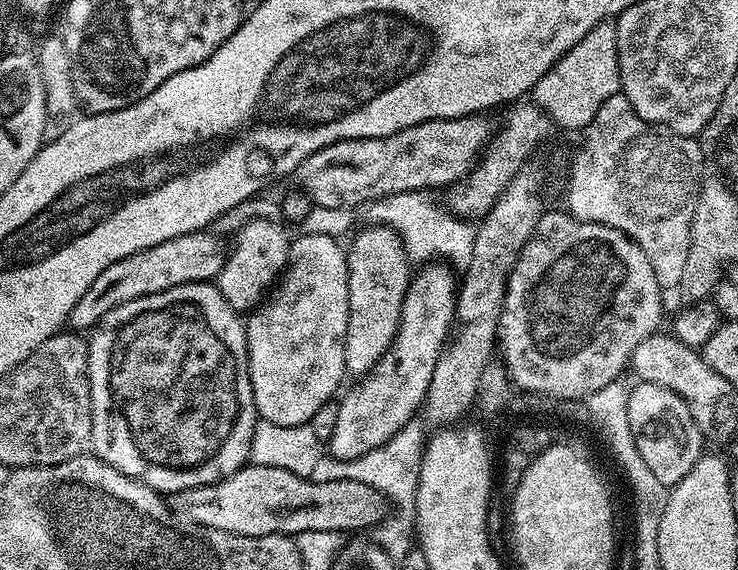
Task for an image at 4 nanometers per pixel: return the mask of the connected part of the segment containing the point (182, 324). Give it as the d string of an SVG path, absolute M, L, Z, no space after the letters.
M215 283L183 284L158 294L146 294L122 306L114 306L91 329L88 342L88 377L90 378L90 402L92 403L92 447L91 451L100 460L106 461L114 470L126 474L135 480L141 480L146 486L161 494L181 492L187 488L197 488L213 484L223 476L234 474L249 463L252 454L252 439L258 423L256 403L252 393L252 383L248 373L248 329L241 313L226 302Z

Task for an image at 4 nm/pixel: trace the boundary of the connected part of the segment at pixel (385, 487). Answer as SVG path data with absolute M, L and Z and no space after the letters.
M412 419L398 430L396 439L388 440L382 447L375 448L359 456L354 465L342 472L332 470L327 472L330 480L353 480L354 482L366 482L366 486L374 486L380 489L395 505L400 504L400 517L397 520L387 521L388 529L378 537L379 543L385 552L389 554L400 554L405 551L404 544L400 541L400 532L404 536L411 537L414 532L414 521L416 519L416 491L420 481L420 463L424 457L424 432L425 425L419 419Z

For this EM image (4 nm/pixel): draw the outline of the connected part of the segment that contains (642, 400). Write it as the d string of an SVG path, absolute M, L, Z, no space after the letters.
M637 383L629 391L630 431L643 461L654 472L655 477L667 486L679 482L690 474L694 462L702 455L700 440L702 433L694 422L686 402L674 394L674 390L659 388L653 384Z

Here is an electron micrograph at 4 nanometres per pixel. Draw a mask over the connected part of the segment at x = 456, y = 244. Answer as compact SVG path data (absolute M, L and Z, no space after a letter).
M427 191L403 192L373 200L366 208L369 216L367 219L373 224L384 224L387 228L394 229L402 238L409 261L440 261L452 266L467 264L476 237L475 227L449 212L443 203L435 204L428 196L431 195Z

